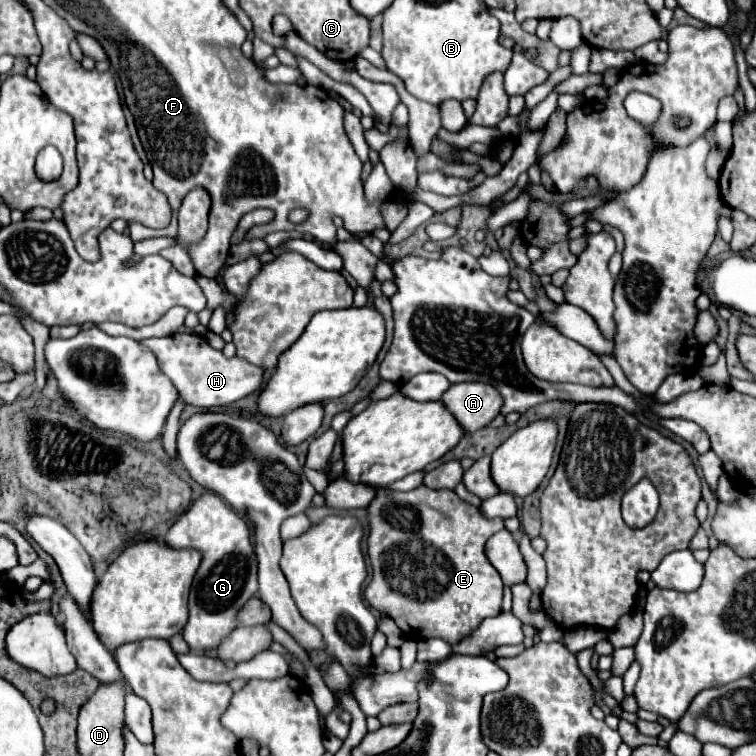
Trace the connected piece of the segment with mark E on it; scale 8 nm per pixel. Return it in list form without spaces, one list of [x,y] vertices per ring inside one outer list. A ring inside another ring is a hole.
[[[420,486],[416,490],[410,492],[394,492],[388,488],[378,488],[376,490],[376,498],[368,504],[368,526],[370,526],[370,534],[368,534],[368,556],[372,562],[372,580],[364,590],[364,598],[368,600],[368,604],[384,616],[390,616],[398,628],[404,632],[406,638],[412,640],[426,640],[426,638],[442,638],[444,642],[448,642],[450,646],[454,646],[456,642],[460,642],[460,638],[466,638],[468,634],[472,634],[472,630],[476,630],[476,626],[480,626],[480,622],[488,616],[496,616],[502,612],[502,578],[498,574],[498,570],[488,562],[486,554],[484,554],[484,544],[486,540],[500,532],[504,528],[504,520],[502,518],[484,518],[480,514],[480,510],[464,500],[460,500],[456,496],[456,492],[452,490],[430,490],[426,486]],[[408,514],[414,516],[414,520],[408,522]],[[380,538],[404,538],[390,544],[388,548],[380,546]],[[412,538],[424,538],[424,550],[428,550],[428,546],[432,550],[436,550],[434,554],[434,562],[432,562],[432,578],[424,578],[422,572],[426,572],[426,562],[422,562],[420,554],[414,556],[414,548],[412,548]],[[438,550],[446,552],[446,562],[436,562],[438,558]]]

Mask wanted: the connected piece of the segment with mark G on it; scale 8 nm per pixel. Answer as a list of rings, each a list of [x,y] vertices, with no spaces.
[[[204,494],[170,526],[164,542],[172,548],[194,548],[202,554],[202,562],[194,576],[194,592],[190,592],[190,618],[182,636],[196,652],[218,646],[222,638],[236,628],[236,612],[258,592],[256,554],[250,544],[250,528],[246,520],[220,496]]]

